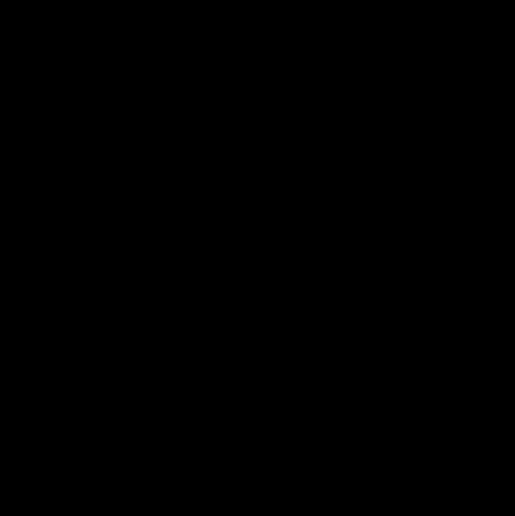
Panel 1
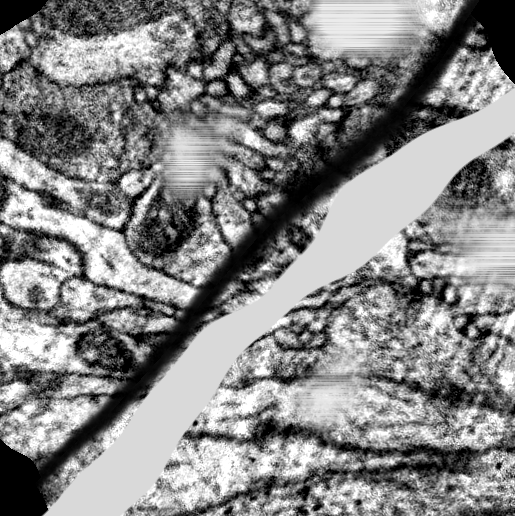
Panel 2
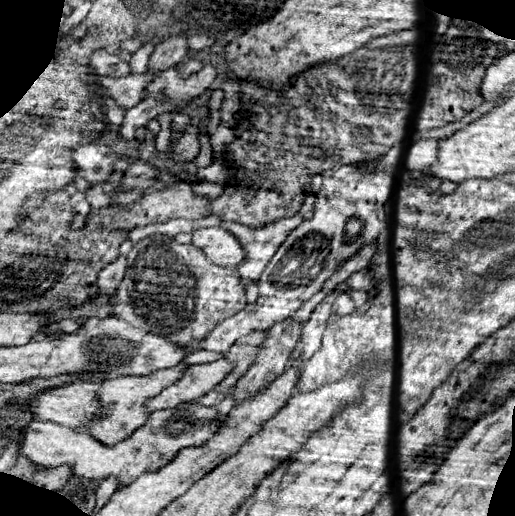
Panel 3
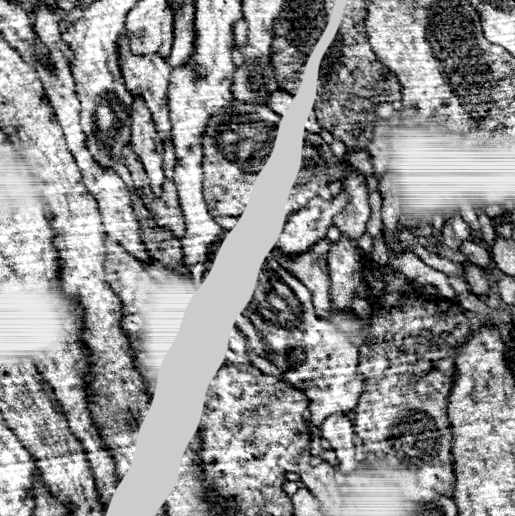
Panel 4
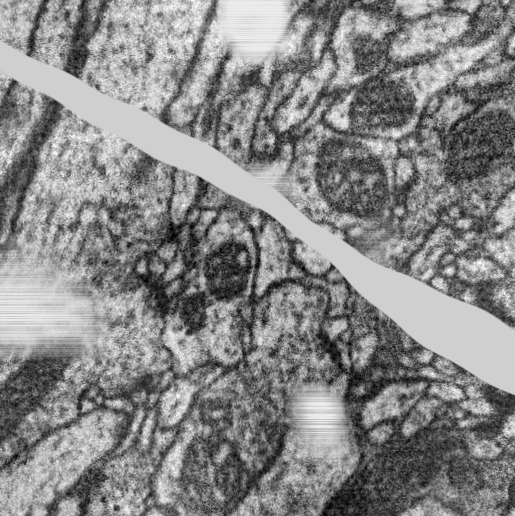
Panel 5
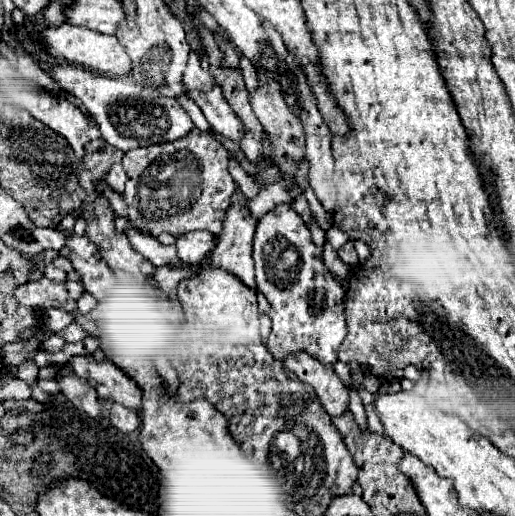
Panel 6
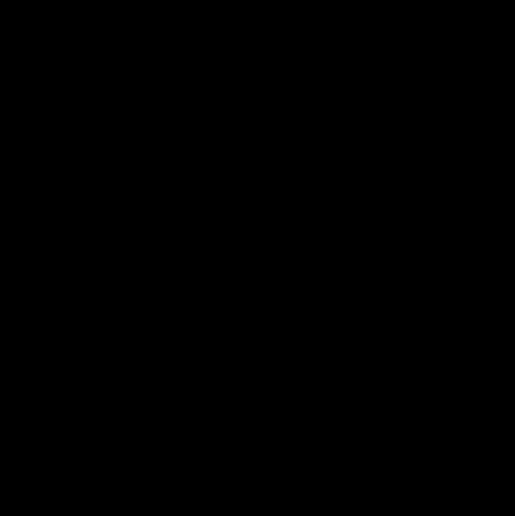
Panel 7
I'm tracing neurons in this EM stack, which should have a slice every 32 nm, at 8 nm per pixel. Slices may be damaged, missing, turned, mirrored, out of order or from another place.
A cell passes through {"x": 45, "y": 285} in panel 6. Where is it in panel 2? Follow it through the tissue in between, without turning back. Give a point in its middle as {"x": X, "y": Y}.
{"x": 180, "y": 87}

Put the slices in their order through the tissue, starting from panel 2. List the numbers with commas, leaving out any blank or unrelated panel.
2, 4, 3, 5, 6

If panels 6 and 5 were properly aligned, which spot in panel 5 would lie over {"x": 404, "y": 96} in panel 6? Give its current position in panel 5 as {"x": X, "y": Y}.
{"x": 117, "y": 85}

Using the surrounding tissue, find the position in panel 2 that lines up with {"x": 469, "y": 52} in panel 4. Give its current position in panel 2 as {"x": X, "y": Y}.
{"x": 96, "y": 0}

